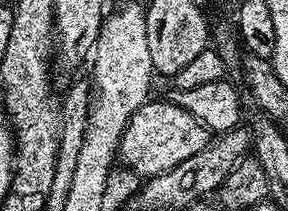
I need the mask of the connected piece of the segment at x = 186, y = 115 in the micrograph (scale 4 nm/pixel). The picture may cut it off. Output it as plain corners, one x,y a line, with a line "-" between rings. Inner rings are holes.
148,100
145,105
138,107
126,127
120,140
119,160
123,168
133,169
141,179
162,175
170,171
184,159
198,154
210,142
210,134
190,111
175,105
173,100
156,101
-
124,160
124,161
123,161

